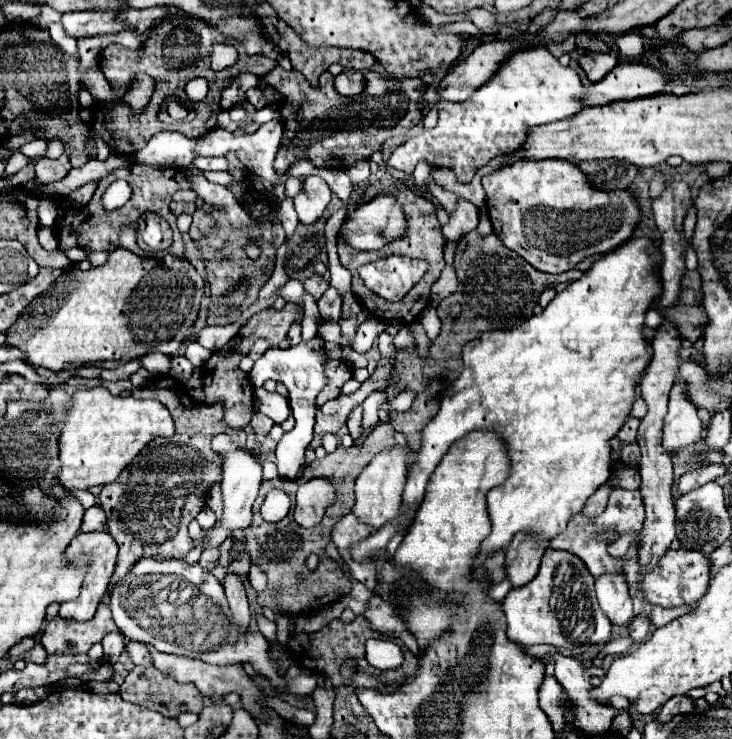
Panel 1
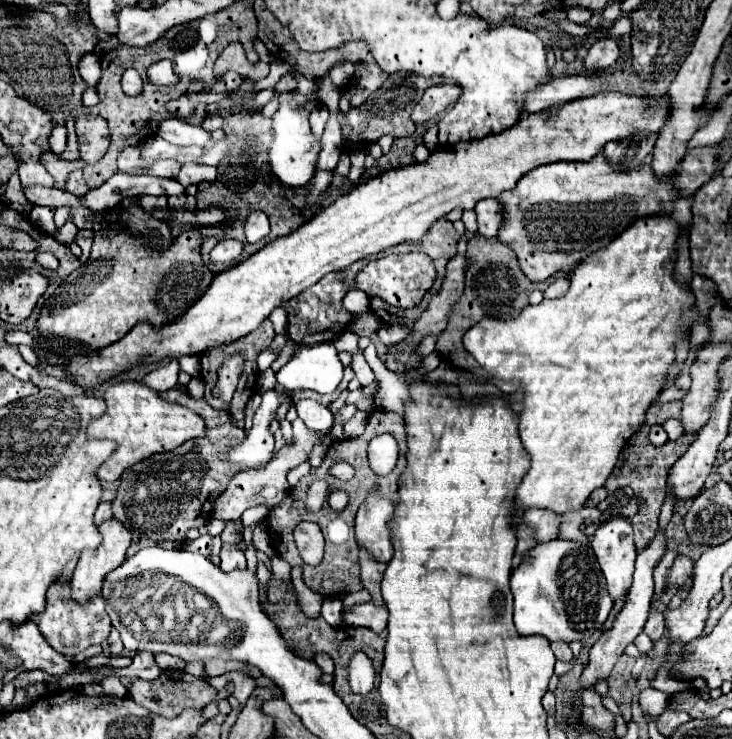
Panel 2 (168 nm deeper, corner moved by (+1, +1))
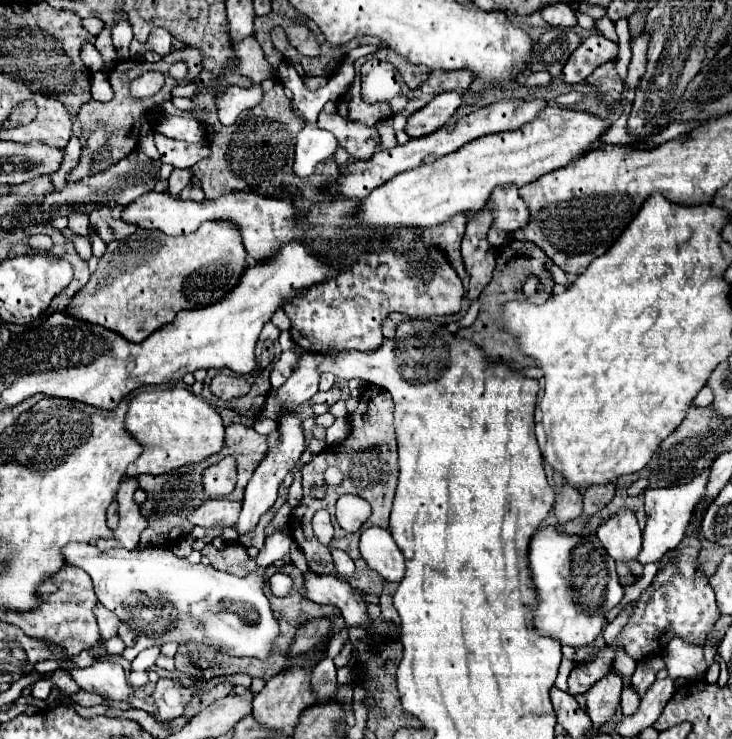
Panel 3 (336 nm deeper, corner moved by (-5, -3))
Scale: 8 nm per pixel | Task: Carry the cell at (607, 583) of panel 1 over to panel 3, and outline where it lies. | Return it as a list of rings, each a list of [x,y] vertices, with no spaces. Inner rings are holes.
[[[621,510],[603,522],[597,528],[597,538],[617,564],[631,568],[631,564],[637,562],[641,552],[641,530],[631,510]]]

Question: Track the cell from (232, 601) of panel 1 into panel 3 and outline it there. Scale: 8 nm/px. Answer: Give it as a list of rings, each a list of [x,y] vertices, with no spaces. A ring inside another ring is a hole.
[[[285,414],[283,418],[279,418],[279,432],[281,432],[281,442],[279,446],[267,450],[267,456],[263,458],[263,462],[259,464],[259,468],[253,472],[247,488],[245,488],[245,498],[243,498],[243,508],[239,514],[239,520],[235,524],[235,530],[245,536],[251,534],[259,522],[259,518],[273,506],[275,498],[277,498],[277,488],[281,484],[281,480],[293,470],[293,466],[299,462],[303,450],[305,450],[305,442],[303,442],[303,430],[301,430],[301,420],[297,418],[297,414]]]

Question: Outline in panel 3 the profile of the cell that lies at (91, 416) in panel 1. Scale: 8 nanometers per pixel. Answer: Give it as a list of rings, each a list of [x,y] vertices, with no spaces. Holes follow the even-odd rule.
[[[153,388],[131,396],[125,416],[125,430],[143,446],[141,456],[129,464],[125,474],[127,478],[141,474],[163,474],[191,462],[201,462],[221,450],[225,436],[219,412],[185,388]]]

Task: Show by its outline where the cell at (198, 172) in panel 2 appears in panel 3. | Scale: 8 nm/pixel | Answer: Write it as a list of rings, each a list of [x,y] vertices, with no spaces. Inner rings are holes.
[[[173,170],[169,176],[169,192],[173,196],[177,196],[189,182],[191,182],[193,174],[189,170]]]

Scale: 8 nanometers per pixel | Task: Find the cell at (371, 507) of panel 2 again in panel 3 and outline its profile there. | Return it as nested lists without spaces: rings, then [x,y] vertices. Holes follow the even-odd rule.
[[[371,526],[363,530],[359,550],[363,560],[389,582],[399,582],[405,574],[405,558],[387,528]]]

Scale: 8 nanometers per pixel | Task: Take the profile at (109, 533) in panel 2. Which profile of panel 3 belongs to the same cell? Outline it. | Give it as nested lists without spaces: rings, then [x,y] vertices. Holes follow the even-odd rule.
[[[125,480],[117,492],[119,524],[113,530],[113,540],[109,542],[115,548],[135,548],[141,532],[147,528],[147,522],[139,512],[139,504],[133,502],[133,492],[137,488],[137,480]]]

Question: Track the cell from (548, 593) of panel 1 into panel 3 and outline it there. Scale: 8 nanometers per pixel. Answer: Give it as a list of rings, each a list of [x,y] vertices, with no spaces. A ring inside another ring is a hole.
[[[545,526],[531,540],[529,572],[537,594],[537,604],[531,606],[535,632],[555,638],[559,644],[567,644],[571,648],[593,644],[595,638],[603,632],[603,626],[607,624],[605,614],[611,612],[623,600],[623,586],[619,584],[615,562],[611,556],[607,556],[597,536],[589,536],[589,538],[567,536],[567,534],[559,534],[553,526]]]

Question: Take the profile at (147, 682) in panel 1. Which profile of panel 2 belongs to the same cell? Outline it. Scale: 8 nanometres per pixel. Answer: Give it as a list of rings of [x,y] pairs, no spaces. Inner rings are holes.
[[[163,670],[161,676],[157,680],[137,680],[131,688],[129,688],[129,696],[139,704],[145,706],[147,710],[155,712],[155,714],[163,714],[165,718],[175,718],[179,716],[185,708],[205,708],[211,700],[215,700],[217,690],[207,684],[205,680],[199,680],[183,670]]]

